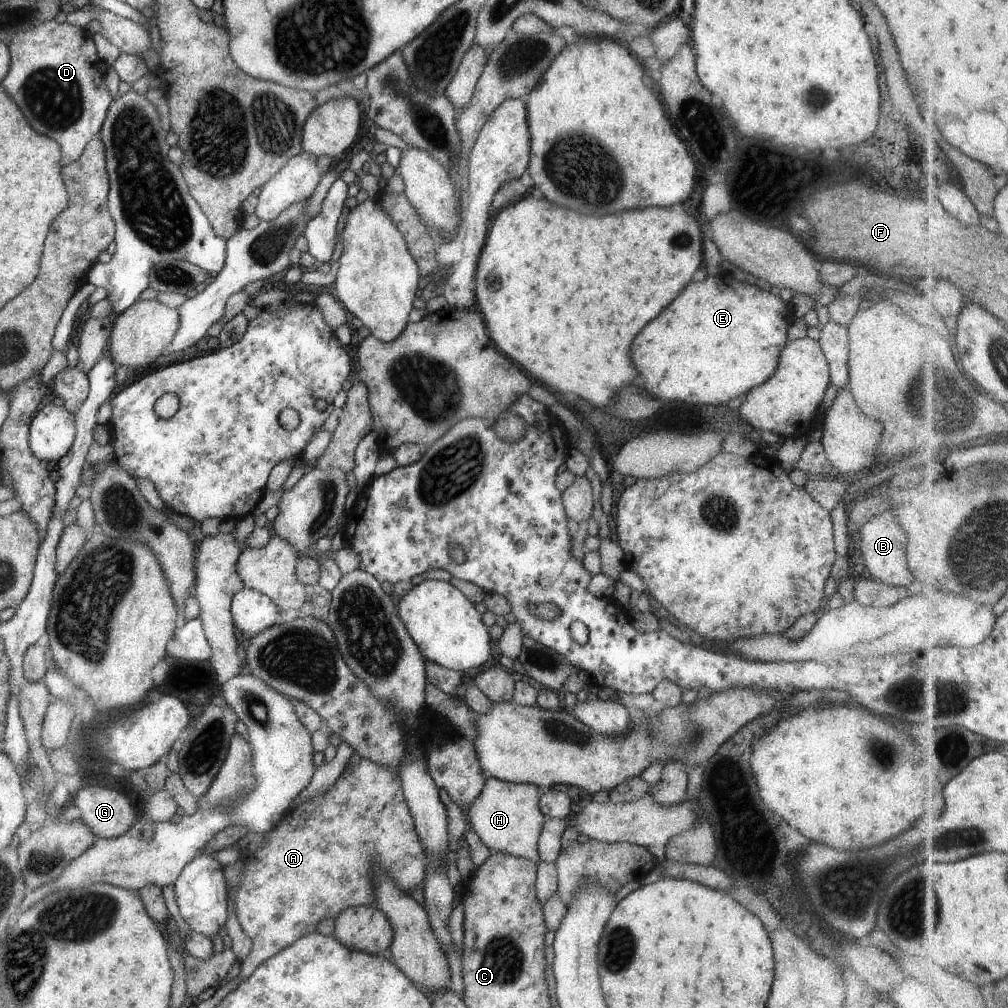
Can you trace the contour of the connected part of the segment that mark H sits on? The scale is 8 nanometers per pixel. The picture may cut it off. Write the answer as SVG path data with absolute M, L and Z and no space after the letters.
M493 776L486 778L479 796L468 806L467 818L473 832L491 853L507 853L539 862L536 846L545 817L538 807L541 791L527 783L510 783Z

